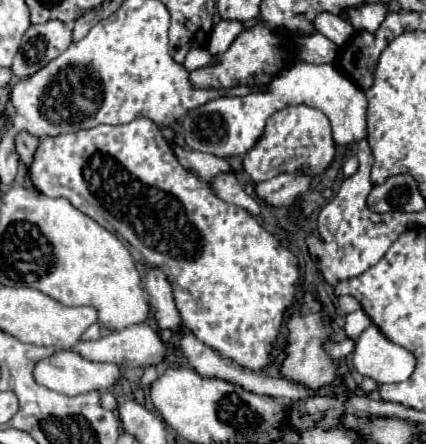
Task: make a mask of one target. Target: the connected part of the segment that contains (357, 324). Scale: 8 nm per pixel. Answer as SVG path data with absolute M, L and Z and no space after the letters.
M362 309L351 312L345 318L345 334L348 338L356 340L369 324L371 324L371 320Z

